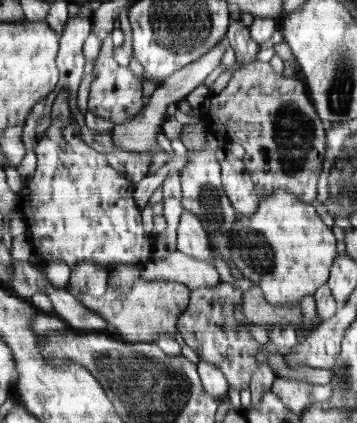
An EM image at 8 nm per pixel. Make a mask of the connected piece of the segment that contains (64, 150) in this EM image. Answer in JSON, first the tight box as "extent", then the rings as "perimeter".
{"extent":[16,91,154,273],"perimeter":[[[63,91],[57,95],[51,126],[34,150],[38,158],[37,169],[33,176],[24,181],[23,189],[18,194],[19,202],[16,207],[27,225],[26,234],[31,239],[33,253],[39,255],[44,262],[62,260],[71,269],[84,260],[94,262],[98,268],[109,273],[121,266],[141,268],[153,260],[154,244],[152,234],[144,230],[140,208],[132,198],[134,186],[118,170],[108,166],[107,158],[103,154],[82,141],[81,129],[74,121],[72,110],[67,93]]]}

